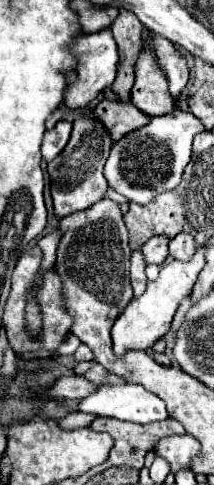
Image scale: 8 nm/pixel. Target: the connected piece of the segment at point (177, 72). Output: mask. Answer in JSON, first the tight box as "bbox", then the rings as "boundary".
{"bbox":[153,35,189,107],"boundary":[[[153,35],[153,43],[155,43],[155,49],[157,49],[157,57],[159,57],[159,63],[161,67],[165,69],[165,77],[169,81],[169,93],[175,101],[175,107],[177,107],[177,101],[189,81],[189,67],[187,67],[187,61],[185,57],[181,55],[181,51],[169,41],[169,39],[163,39],[161,35]]]}

